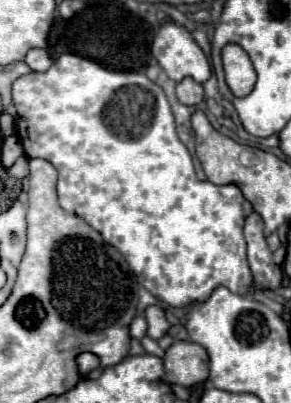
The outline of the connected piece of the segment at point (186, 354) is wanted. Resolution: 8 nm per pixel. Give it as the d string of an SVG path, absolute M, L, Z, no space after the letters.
M175 341L163 355L163 367L165 383L191 387L207 381L209 355L201 349L201 345L193 345L191 341Z

